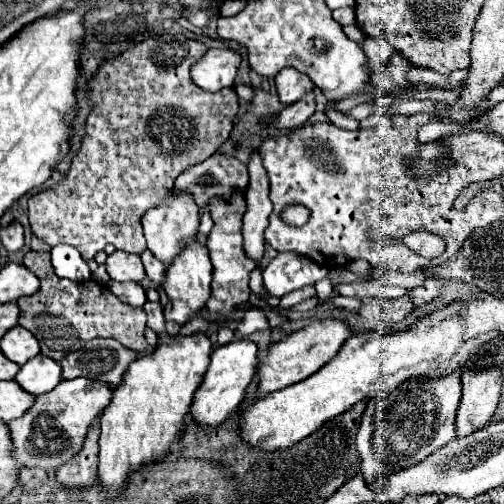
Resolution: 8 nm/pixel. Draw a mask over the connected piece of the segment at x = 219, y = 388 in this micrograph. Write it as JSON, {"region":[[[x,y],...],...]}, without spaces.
{"region":[[[233,340],[225,346],[219,346],[211,354],[211,364],[205,374],[205,382],[201,384],[201,390],[197,390],[197,398],[193,398],[193,420],[205,426],[219,426],[243,402],[245,390],[257,374],[257,364],[257,344],[251,340]]]}

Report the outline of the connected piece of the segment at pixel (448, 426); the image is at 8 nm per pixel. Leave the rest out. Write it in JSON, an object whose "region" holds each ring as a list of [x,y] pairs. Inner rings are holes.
{"region":[[[461,370],[437,380],[413,378],[385,398],[371,398],[357,432],[361,462],[385,462],[383,472],[403,470],[425,460],[429,454],[455,438],[455,410],[461,400]],[[385,424],[389,434],[385,438]]]}

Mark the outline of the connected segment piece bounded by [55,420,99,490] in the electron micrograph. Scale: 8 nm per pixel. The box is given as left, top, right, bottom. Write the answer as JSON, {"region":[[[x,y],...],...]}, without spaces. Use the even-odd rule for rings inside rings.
{"region":[[[99,420],[93,422],[85,438],[85,446],[81,448],[77,458],[69,460],[67,464],[55,470],[57,482],[61,482],[63,486],[81,488],[81,490],[93,486],[97,478],[97,438],[99,438]]]}

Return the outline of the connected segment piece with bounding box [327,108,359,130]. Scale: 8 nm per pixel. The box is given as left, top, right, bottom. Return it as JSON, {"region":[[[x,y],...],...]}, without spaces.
{"region":[[[327,108],[327,116],[335,126],[339,126],[343,130],[357,130],[357,126],[359,126],[357,120],[351,120],[351,118],[347,118],[347,116],[339,114],[339,112],[331,112],[331,108]]]}

